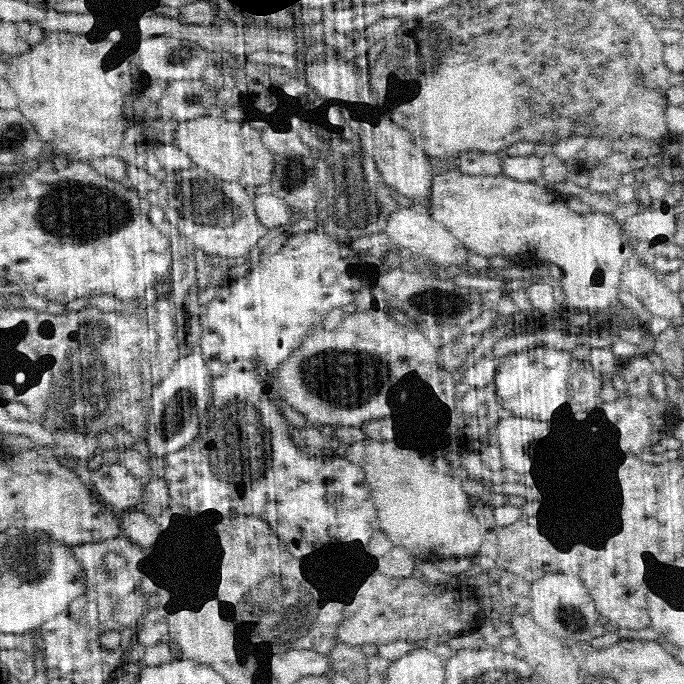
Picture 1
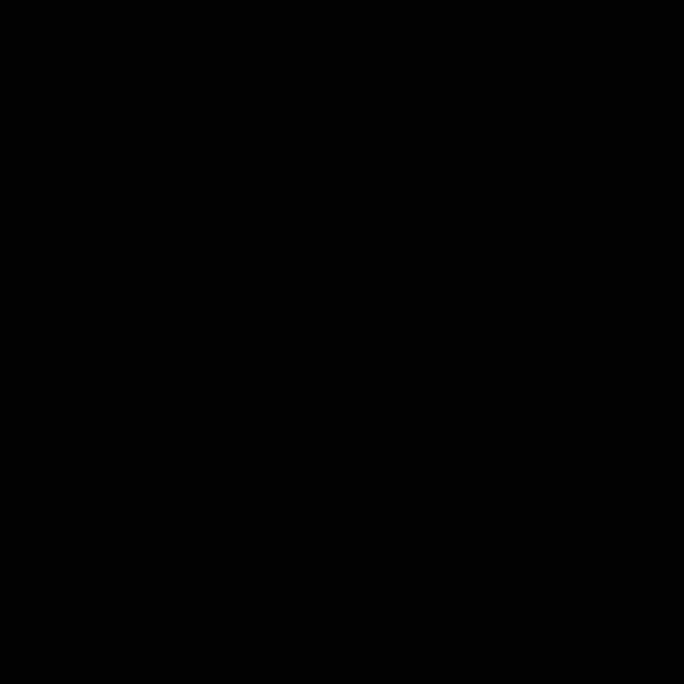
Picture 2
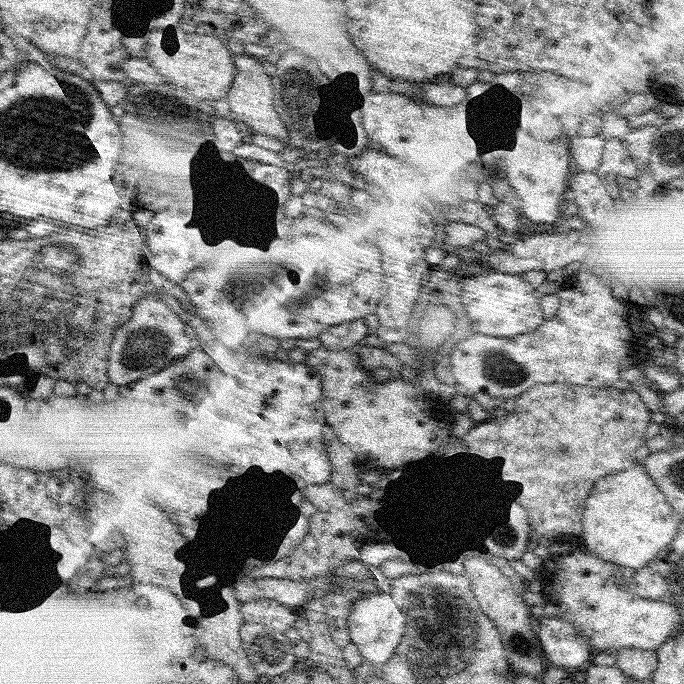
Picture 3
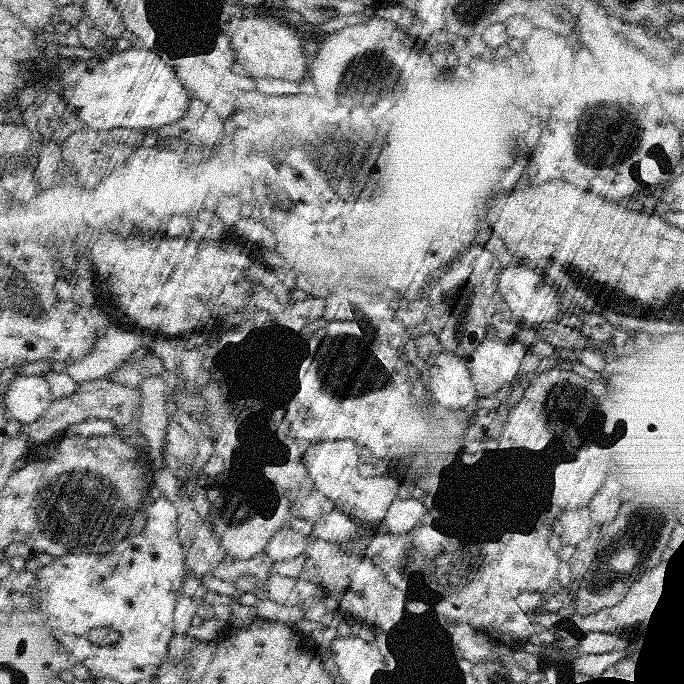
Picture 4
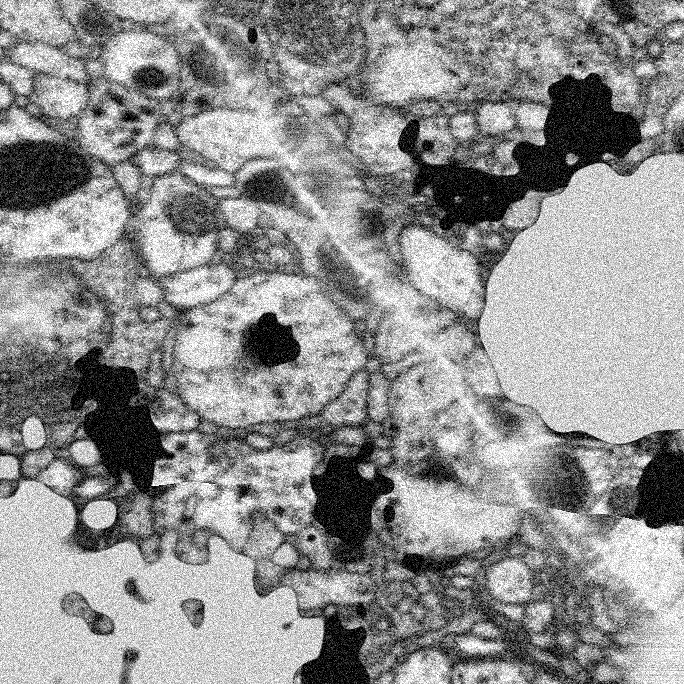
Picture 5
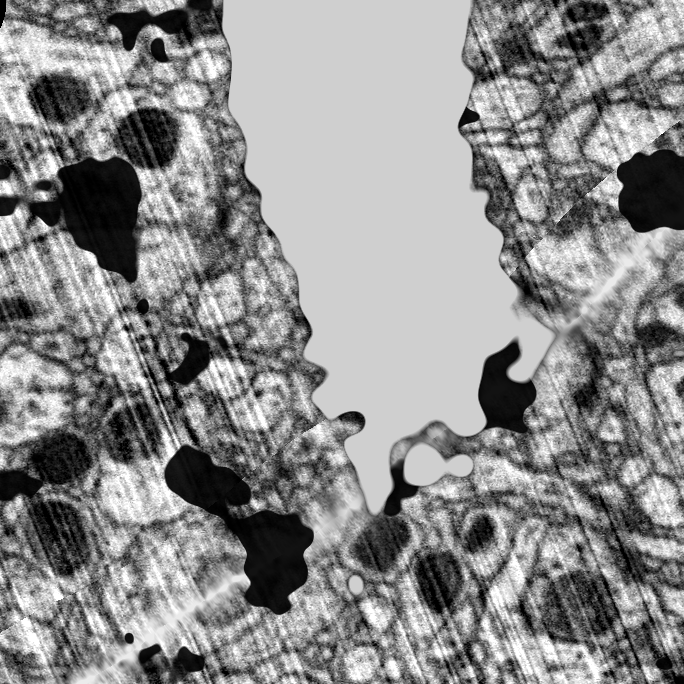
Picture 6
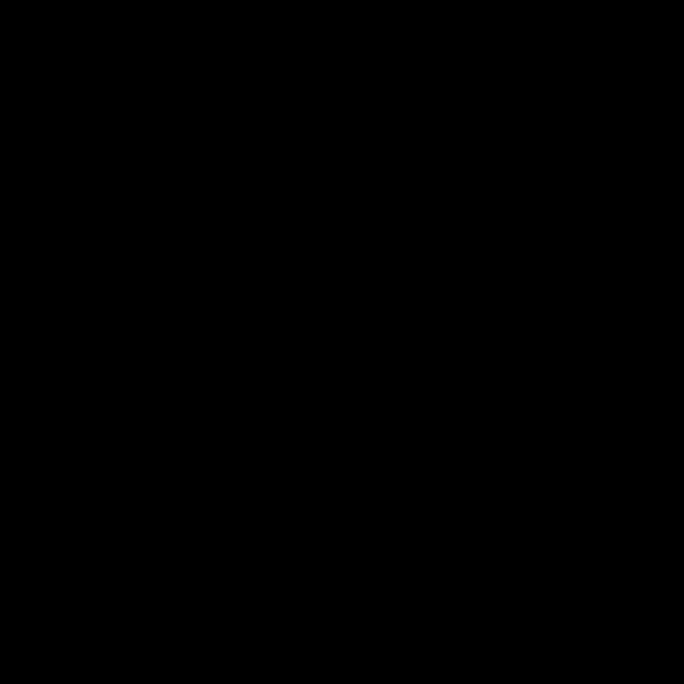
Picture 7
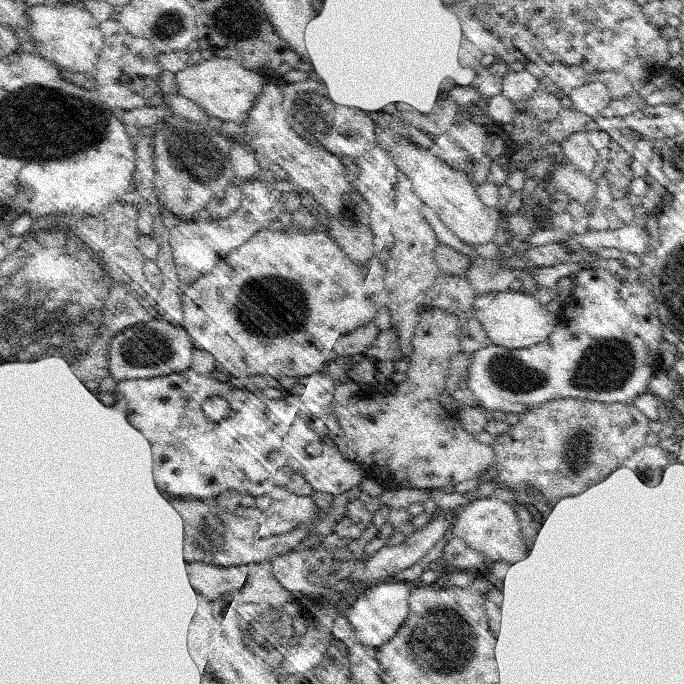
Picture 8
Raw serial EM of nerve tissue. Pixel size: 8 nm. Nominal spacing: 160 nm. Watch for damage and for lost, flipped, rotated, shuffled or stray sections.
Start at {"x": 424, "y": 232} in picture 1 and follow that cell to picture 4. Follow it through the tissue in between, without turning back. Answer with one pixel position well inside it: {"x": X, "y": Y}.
{"x": 530, "y": 300}

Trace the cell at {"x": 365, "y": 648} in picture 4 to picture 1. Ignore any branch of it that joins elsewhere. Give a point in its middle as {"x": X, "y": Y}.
{"x": 415, "y": 683}

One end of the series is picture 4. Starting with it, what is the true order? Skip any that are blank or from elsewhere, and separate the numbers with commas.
4, 6, 5, 8, 3, 1

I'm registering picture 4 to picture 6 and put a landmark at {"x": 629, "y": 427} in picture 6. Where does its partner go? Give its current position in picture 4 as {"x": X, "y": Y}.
{"x": 62, "y": 327}

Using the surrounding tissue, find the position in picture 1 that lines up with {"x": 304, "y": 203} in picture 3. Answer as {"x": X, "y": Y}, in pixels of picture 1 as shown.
{"x": 360, "y": 286}

